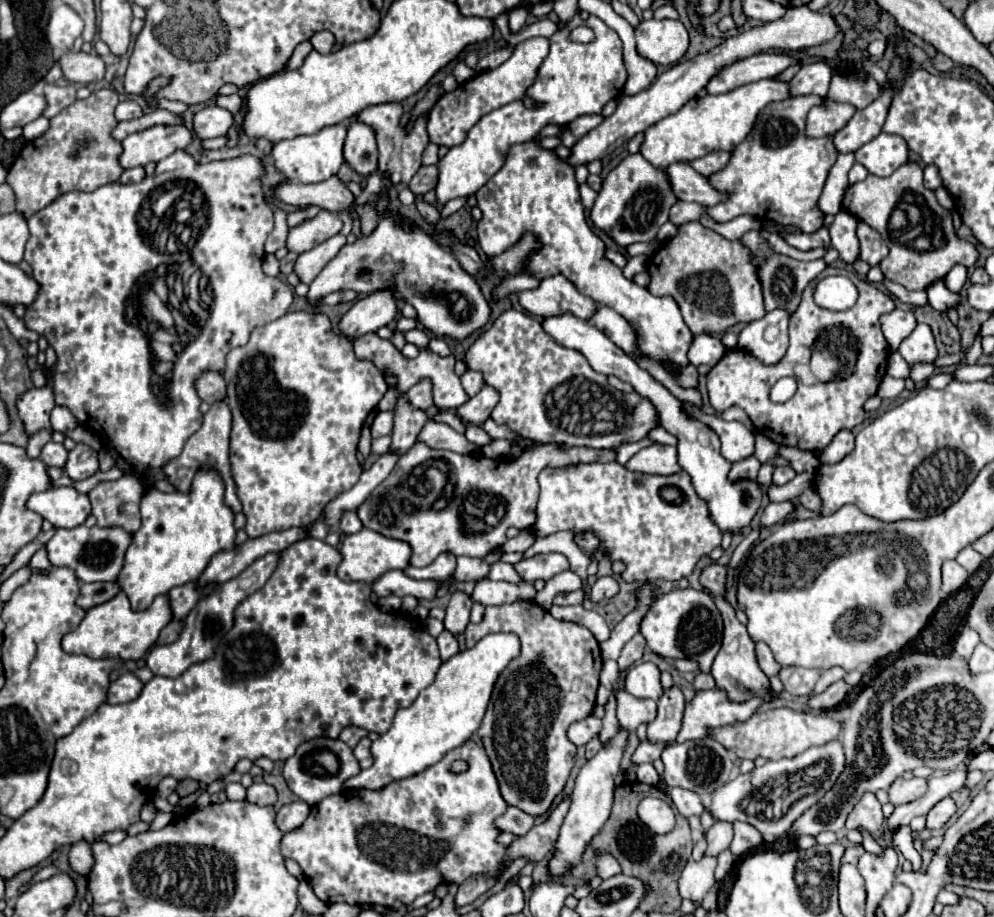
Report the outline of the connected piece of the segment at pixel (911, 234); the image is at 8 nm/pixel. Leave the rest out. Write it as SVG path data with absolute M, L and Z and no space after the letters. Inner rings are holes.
M914 162L902 164L888 178L870 174L866 180L852 184L844 194L842 206L846 212L880 232L882 240L890 248L890 254L880 262L880 268L886 278L908 290L926 290L932 282L942 280L954 264L960 262L966 268L972 268L978 260L976 248L956 236L950 212L944 210L934 192L924 186L922 168ZM894 206L898 210L898 218L896 222L890 222Z

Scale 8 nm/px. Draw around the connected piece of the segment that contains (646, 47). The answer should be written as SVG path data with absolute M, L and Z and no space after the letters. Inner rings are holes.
M676 19L643 20L634 28L638 54L662 66L676 64L688 48L688 32Z

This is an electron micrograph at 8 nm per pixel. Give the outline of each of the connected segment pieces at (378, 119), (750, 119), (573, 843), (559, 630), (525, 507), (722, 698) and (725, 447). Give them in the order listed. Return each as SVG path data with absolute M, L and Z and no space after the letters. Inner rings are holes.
M398 102L368 107L357 116L358 121L368 124L370 128L374 128L376 140L382 142L378 170L380 170L380 172L390 172L392 184L408 184L408 182L410 182L410 178L412 178L412 176L416 174L416 170L422 166L422 152L424 152L424 148L428 146L426 118L416 120L412 132L406 132L404 128L400 128L400 118L402 118L402 106L400 106Z
M774 78L744 84L728 94L708 94L704 98L694 98L680 112L670 114L644 130L644 142L640 144L640 152L654 168L666 168L668 164L676 162L692 162L714 150L730 152L748 136L758 112L766 104L784 98L788 98L788 84L780 84Z
M618 728L616 736L610 738L608 742L602 742L600 752L582 766L582 770L576 778L572 796L570 796L572 800L570 800L568 814L566 814L564 824L560 828L560 836L556 840L556 854L550 860L552 876L568 874L570 866L580 862L584 848L588 846L588 842L600 832L600 828L608 820L610 808L612 808L612 798L614 798L614 776L616 776L616 772L620 772L620 760L622 760L624 748L628 746L628 738L630 738L630 732L626 728Z
M534 600L486 606L484 620L466 626L466 648L472 648L494 630L516 634L522 650L496 680L478 736L492 762L506 804L536 818L550 810L576 762L576 746L568 740L566 730L576 720L588 718L596 706L602 656L588 628L556 620Z
M416 442L406 454L402 454L400 456L400 460L398 460L398 464L396 464L396 468L390 472L390 476L370 494L370 498L358 508L358 516L360 516L360 520L362 520L362 524L364 524L364 528L370 528L370 530L374 530L374 532L378 532L378 534L382 534L382 536L388 536L388 538L396 538L396 540L402 540L402 542L406 542L406 544L410 544L410 548L412 548L412 558L410 558L410 564L412 566L428 566L438 554L442 554L442 552L452 552L454 556L476 556L476 558L486 558L486 554L490 554L490 552L494 552L494 550L498 550L504 542L506 542L506 530L510 528L510 526L514 526L514 528L520 528L520 530L524 530L524 528L530 528L532 524L534 524L534 518L536 518L536 514L534 514L534 508L536 508L536 502L538 502L538 474L546 468L546 466L568 466L568 464L580 464L580 462L594 462L594 460L598 460L598 462L612 462L614 460L614 450L592 450L592 448L568 448L566 452L562 452L560 448L558 448L558 444L544 444L544 446L538 446L538 448L530 448L530 450L524 450L524 454L522 454L522 458L518 458L518 460L492 460L492 458L486 458L486 456L462 456L462 454L456 454L456 452L450 452L450 450L434 450L434 448L428 448L426 444L422 444L422 442Z
M772 688L768 690L768 694L770 694L768 700L760 696L752 696L752 700L746 700L744 704L736 704L734 700L728 700L728 694L724 690L698 692L694 700L686 706L684 724L678 734L678 742L704 738L708 734L708 728L714 726L726 726L748 720L748 716L752 716L760 706L780 698L780 694Z
M682 402L684 412L688 414L690 420L698 420L702 424L706 424L708 428L712 428L720 442L722 442L722 454L724 458L728 458L730 462L738 462L740 458L748 458L754 452L754 434L740 422L726 422L720 416L712 416L702 412L696 404L692 402Z

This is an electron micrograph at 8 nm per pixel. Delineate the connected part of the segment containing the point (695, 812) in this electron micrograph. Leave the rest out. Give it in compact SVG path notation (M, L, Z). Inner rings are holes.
M660 780L660 784L656 786L662 794L666 794L674 806L678 808L678 812L682 816L700 816L704 812L704 806L702 806L702 800L696 792L692 790L686 790L686 788L672 788L668 784L664 784L664 780Z

